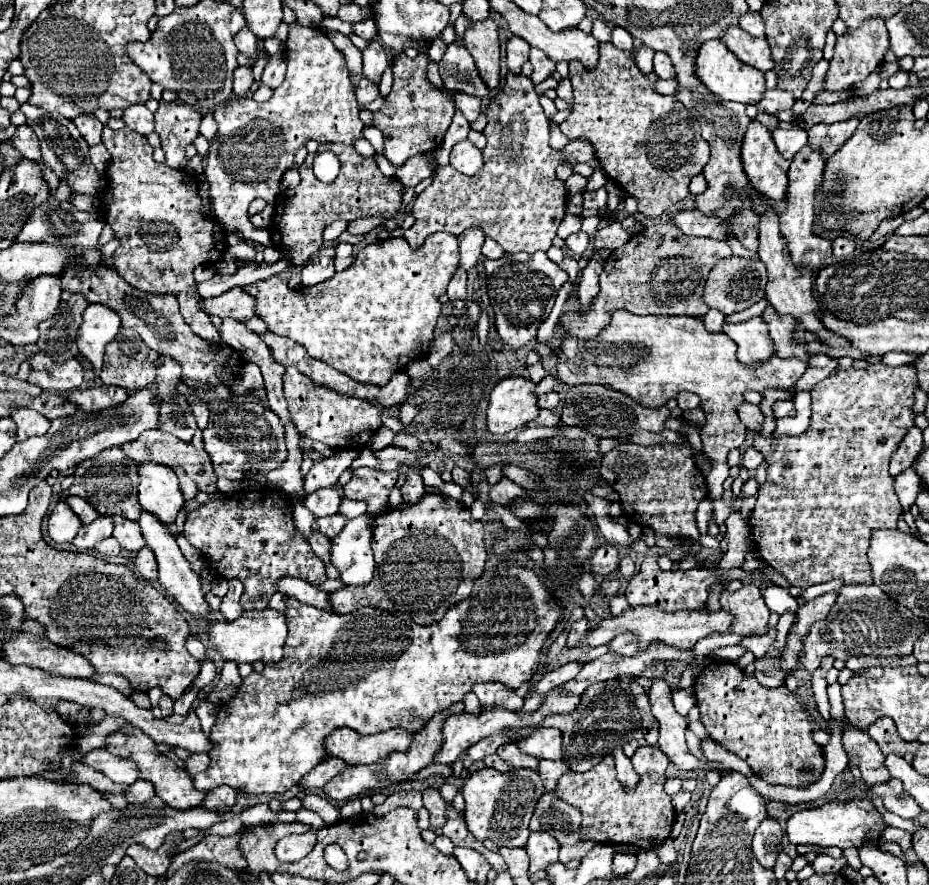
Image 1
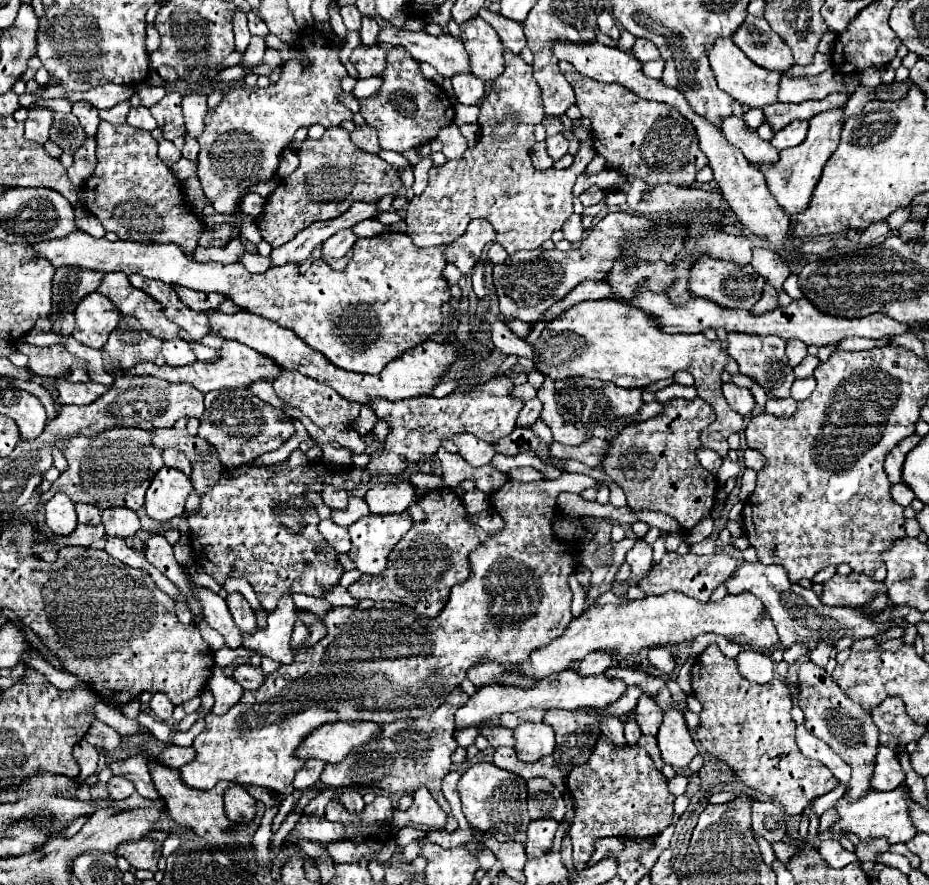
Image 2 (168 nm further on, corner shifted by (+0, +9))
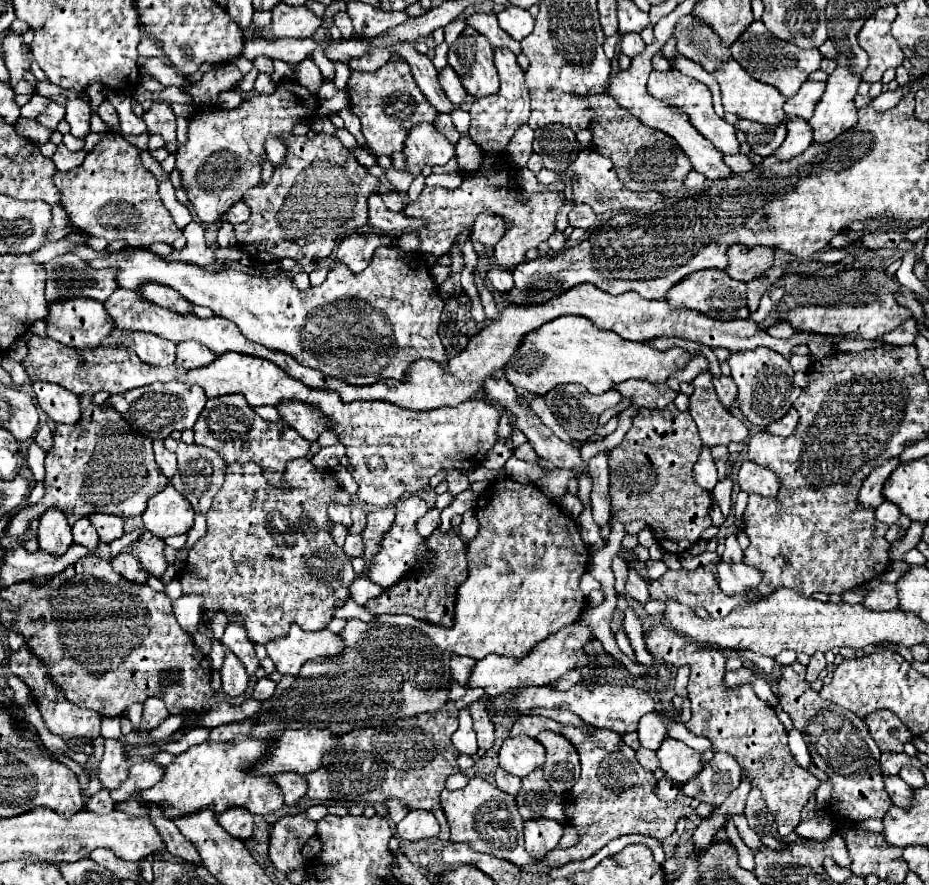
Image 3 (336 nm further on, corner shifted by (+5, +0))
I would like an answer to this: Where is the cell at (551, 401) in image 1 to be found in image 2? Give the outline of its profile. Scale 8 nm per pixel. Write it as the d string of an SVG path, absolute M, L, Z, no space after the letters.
M537 397L531 399L531 401L527 401L523 405L523 409L519 411L517 427L531 427L539 419L539 413L541 413L541 401Z

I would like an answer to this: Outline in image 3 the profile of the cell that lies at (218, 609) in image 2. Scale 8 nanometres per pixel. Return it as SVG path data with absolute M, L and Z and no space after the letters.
M224 650L224 666L220 670L222 674L222 688L228 696L240 696L246 690L248 684L248 674L246 668L242 666L242 662L238 662L238 658L234 658L234 654L230 654L230 650Z

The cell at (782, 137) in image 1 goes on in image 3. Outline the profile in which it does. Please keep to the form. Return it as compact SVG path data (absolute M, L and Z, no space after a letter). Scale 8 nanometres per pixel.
M788 118L786 128L788 128L788 136L786 136L784 144L774 152L774 156L790 160L790 158L802 154L812 144L812 128L802 118Z

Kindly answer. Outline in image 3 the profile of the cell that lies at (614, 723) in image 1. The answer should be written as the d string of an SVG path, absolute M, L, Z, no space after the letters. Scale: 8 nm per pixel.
M544 730L538 734L538 742L546 748L544 774L556 796L564 796L574 782L580 778L580 758L572 742L562 738L562 734Z

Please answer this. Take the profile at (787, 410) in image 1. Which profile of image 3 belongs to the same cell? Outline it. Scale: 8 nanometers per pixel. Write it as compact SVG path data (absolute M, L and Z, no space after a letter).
M790 408L786 412L786 416L782 416L778 422L772 422L764 430L770 432L770 434L776 434L776 436L790 436L794 432L796 424L798 424L798 412L794 408Z

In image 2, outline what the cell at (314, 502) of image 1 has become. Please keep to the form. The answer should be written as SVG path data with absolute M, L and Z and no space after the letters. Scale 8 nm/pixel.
M327 485L325 491L321 493L321 497L323 497L325 505L329 505L331 509L347 509L349 495L347 495L345 489L339 489L335 485Z

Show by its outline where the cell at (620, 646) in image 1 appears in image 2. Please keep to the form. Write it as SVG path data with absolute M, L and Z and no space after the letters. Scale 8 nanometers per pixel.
M591 653L591 655L587 655L587 657L579 663L577 673L579 673L579 675L585 675L585 677L589 677L589 675L599 675L599 673L603 673L605 669L609 669L611 661L613 661L613 657L609 657L607 653Z

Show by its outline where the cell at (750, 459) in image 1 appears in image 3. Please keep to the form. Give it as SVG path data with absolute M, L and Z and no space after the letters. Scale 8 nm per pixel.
M742 462L740 464L740 470L738 470L738 486L752 494L762 494L762 496L770 496L774 498L776 492L778 492L778 484L780 480L776 478L776 474L760 464L754 464L754 462Z

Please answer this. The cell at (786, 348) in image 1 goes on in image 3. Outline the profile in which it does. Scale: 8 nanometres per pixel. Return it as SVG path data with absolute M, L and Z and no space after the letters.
M762 276L762 278L754 278L754 282L748 282L748 308L750 312L754 314L758 310L758 304L760 304L760 298L762 294L768 290L768 286L772 286L774 282L768 278L768 276Z

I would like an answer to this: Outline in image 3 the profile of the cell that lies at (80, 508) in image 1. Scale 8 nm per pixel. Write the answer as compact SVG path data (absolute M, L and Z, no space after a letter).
M82 518L78 520L74 526L72 526L72 534L74 534L74 542L76 544L82 544L90 550L94 550L98 546L98 534L94 530L94 526L90 526L90 520L88 518Z

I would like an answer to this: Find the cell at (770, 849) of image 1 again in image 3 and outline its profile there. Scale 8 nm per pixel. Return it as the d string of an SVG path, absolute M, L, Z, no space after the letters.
M750 790L748 800L746 800L746 812L744 814L748 818L750 828L758 836L772 834L772 830L774 830L774 816L768 812L768 808L766 808L762 796L760 796L760 790Z

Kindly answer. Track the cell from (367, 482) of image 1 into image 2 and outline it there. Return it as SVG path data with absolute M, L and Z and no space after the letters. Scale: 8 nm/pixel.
M295 449L287 461L273 465L255 465L245 463L233 469L225 469L215 489L201 497L201 507L195 515L189 515L189 537L191 547L197 559L197 565L211 575L219 585L231 577L245 577L257 593L263 609L271 613L277 607L277 601L285 593L303 593L313 597L323 597L331 587L335 587L345 573L343 565L337 561L337 551L323 539L319 533L319 517L315 509L309 507L305 491L321 493L327 484L351 491L361 483L361 473L353 469L337 471L325 465L323 461L309 461L301 449Z

